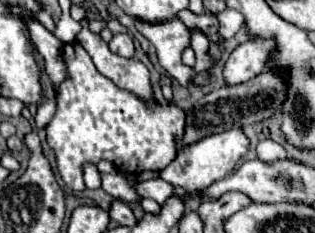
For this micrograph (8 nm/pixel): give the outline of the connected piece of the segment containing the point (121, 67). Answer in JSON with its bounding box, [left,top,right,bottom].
[76,20,152,100]

